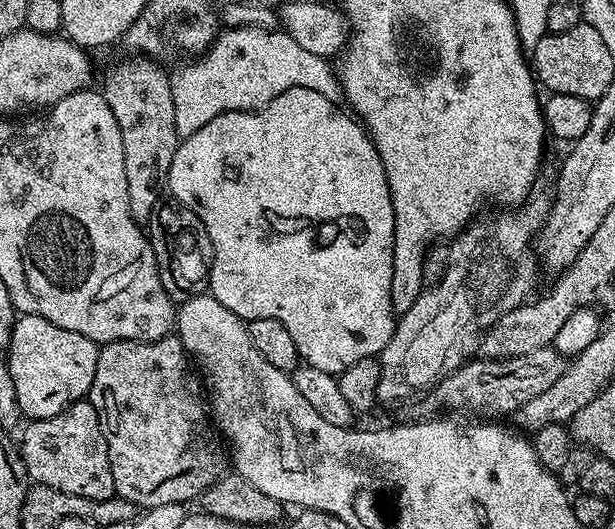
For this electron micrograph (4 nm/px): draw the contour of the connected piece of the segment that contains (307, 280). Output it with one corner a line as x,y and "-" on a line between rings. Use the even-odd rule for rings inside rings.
288,88
288,92
280,92
276,100
259,110
224,112
216,116
216,120
208,120
208,124
192,132
192,136
179,141
176,156
172,156
172,164
168,168
165,181
168,194
170,190
169,197
196,212
212,240
214,259
210,265
209,293
213,294
216,300
220,300
220,304
224,304
228,312
243,320
280,320
280,324
288,328
288,333
296,344
299,359
305,365
320,368
335,376
352,368
352,364
360,360
378,358
388,340
392,340
396,321
392,308
394,209
388,188
388,176
374,147
374,141
366,133
362,123
338,105
335,99
320,92
312,92
312,88

